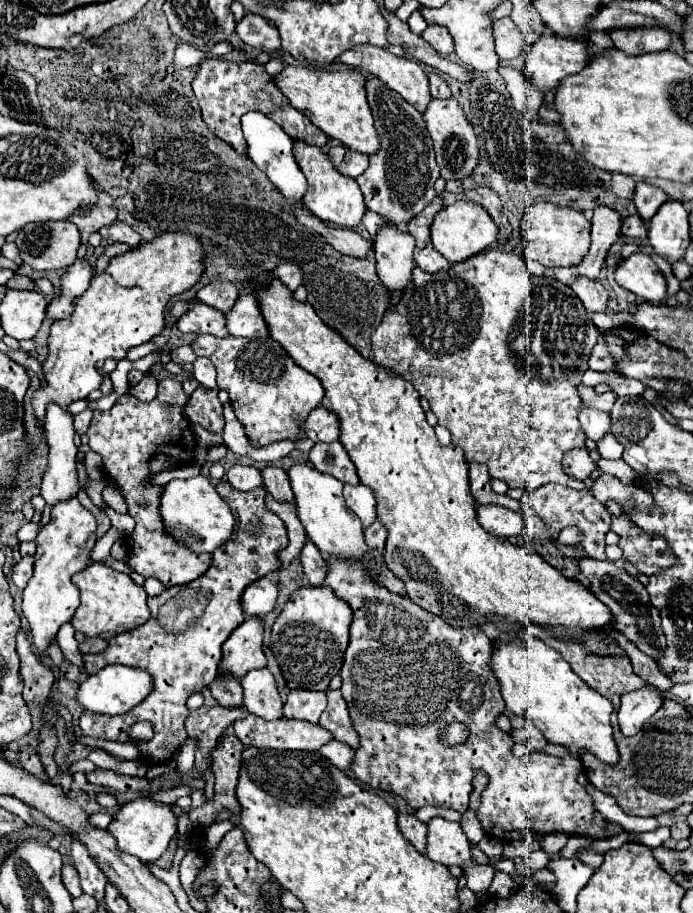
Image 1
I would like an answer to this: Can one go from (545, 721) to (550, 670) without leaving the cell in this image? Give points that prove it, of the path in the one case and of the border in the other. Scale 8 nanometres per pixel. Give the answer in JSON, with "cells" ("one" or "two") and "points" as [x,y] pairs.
{"cells":"one","points":[[549,695]]}

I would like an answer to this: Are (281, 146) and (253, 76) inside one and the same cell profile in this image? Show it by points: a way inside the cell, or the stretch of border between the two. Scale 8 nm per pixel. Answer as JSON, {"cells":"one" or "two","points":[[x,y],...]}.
{"cells":"two","points":[[241,119],[241,116],[247,112],[262,112],[281,126],[289,135],[289,138],[292,138],[294,141]]}

